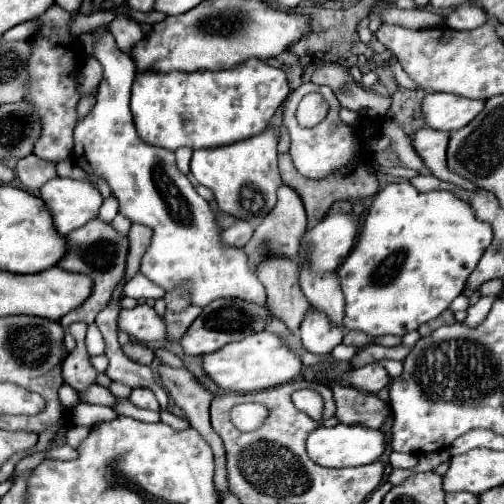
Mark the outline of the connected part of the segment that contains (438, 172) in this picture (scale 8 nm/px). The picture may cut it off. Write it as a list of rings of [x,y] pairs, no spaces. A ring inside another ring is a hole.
[[[419,129],[411,135],[413,139],[413,149],[417,151],[417,155],[421,155],[421,161],[425,163],[425,167],[439,179],[451,181],[463,189],[471,189],[473,185],[467,183],[465,179],[457,179],[457,175],[453,175],[453,171],[449,171],[447,167],[447,159],[445,159],[445,151],[447,151],[447,139],[449,133],[447,131],[435,131],[435,129]]]

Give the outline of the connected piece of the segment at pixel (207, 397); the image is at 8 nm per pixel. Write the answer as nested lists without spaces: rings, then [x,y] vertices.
[[[161,365],[161,367],[159,367],[159,375],[161,375],[161,385],[169,391],[169,397],[175,401],[175,405],[183,409],[183,413],[185,413],[187,419],[189,419],[189,425],[191,425],[193,429],[197,429],[199,435],[201,435],[201,437],[211,445],[211,449],[213,449],[213,455],[215,455],[215,489],[217,489],[217,495],[219,495],[219,501],[221,501],[223,495],[229,491],[229,485],[227,485],[227,473],[225,473],[225,449],[223,449],[223,441],[221,441],[221,437],[213,431],[213,427],[211,427],[211,423],[209,423],[209,405],[211,405],[213,393],[211,393],[209,389],[205,389],[191,371],[173,369],[173,367]]]

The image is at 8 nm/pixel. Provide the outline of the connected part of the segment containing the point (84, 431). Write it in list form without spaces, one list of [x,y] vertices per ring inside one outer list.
[[[69,427],[67,431],[67,445],[71,445],[73,449],[81,445],[81,441],[85,441],[85,437],[89,435],[89,429],[87,427]]]

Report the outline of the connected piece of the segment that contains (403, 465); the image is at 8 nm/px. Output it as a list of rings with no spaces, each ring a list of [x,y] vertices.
[[[391,453],[391,465],[399,467],[399,469],[411,469],[417,465],[417,455],[409,455],[409,453]]]

